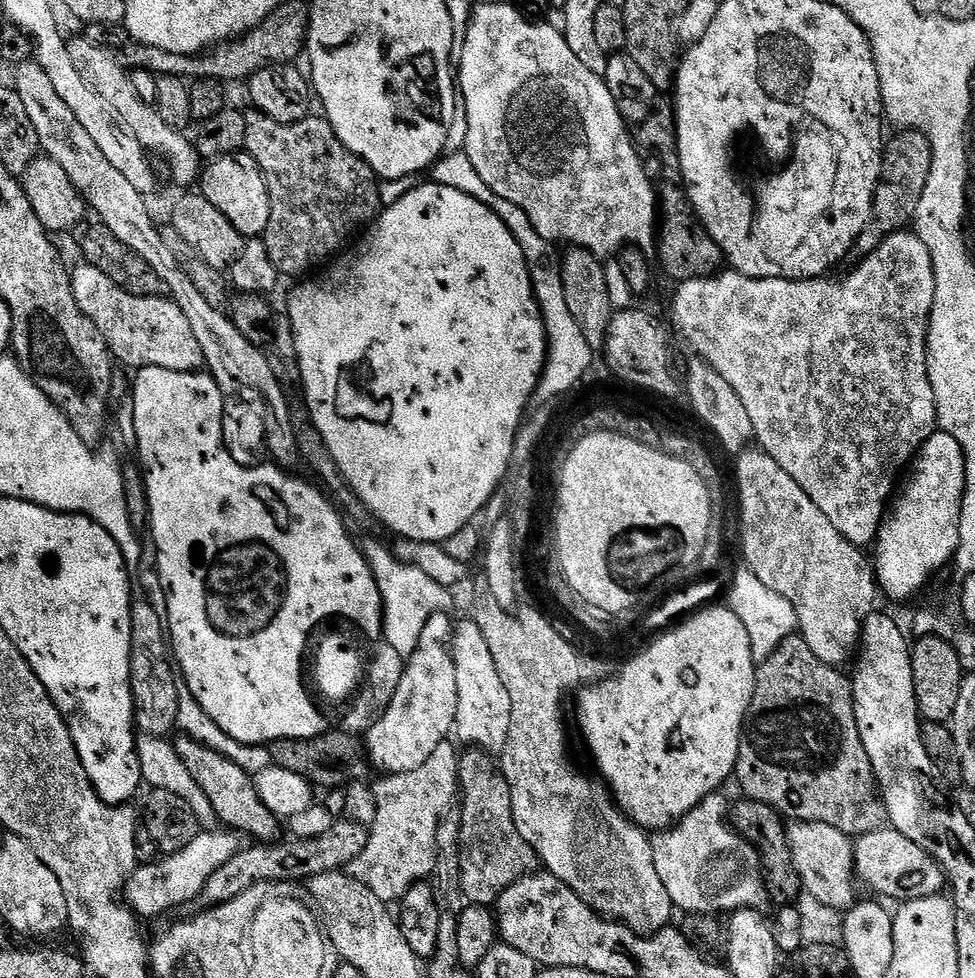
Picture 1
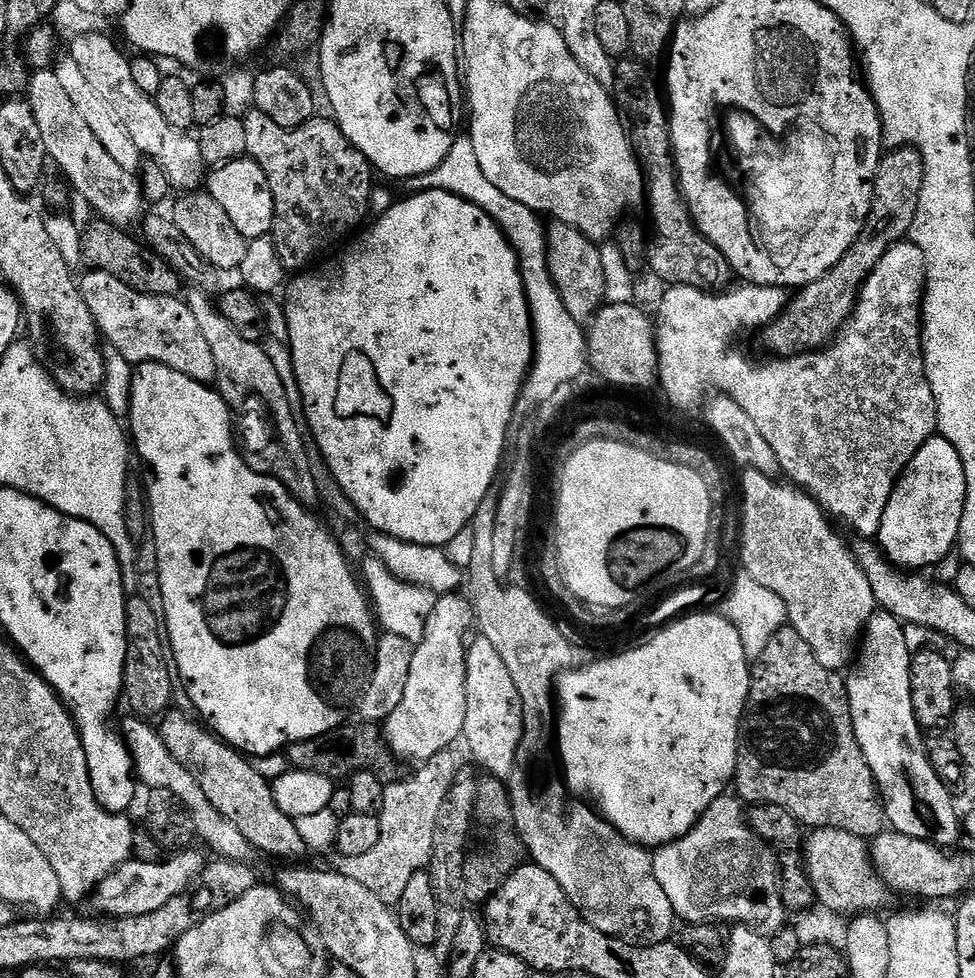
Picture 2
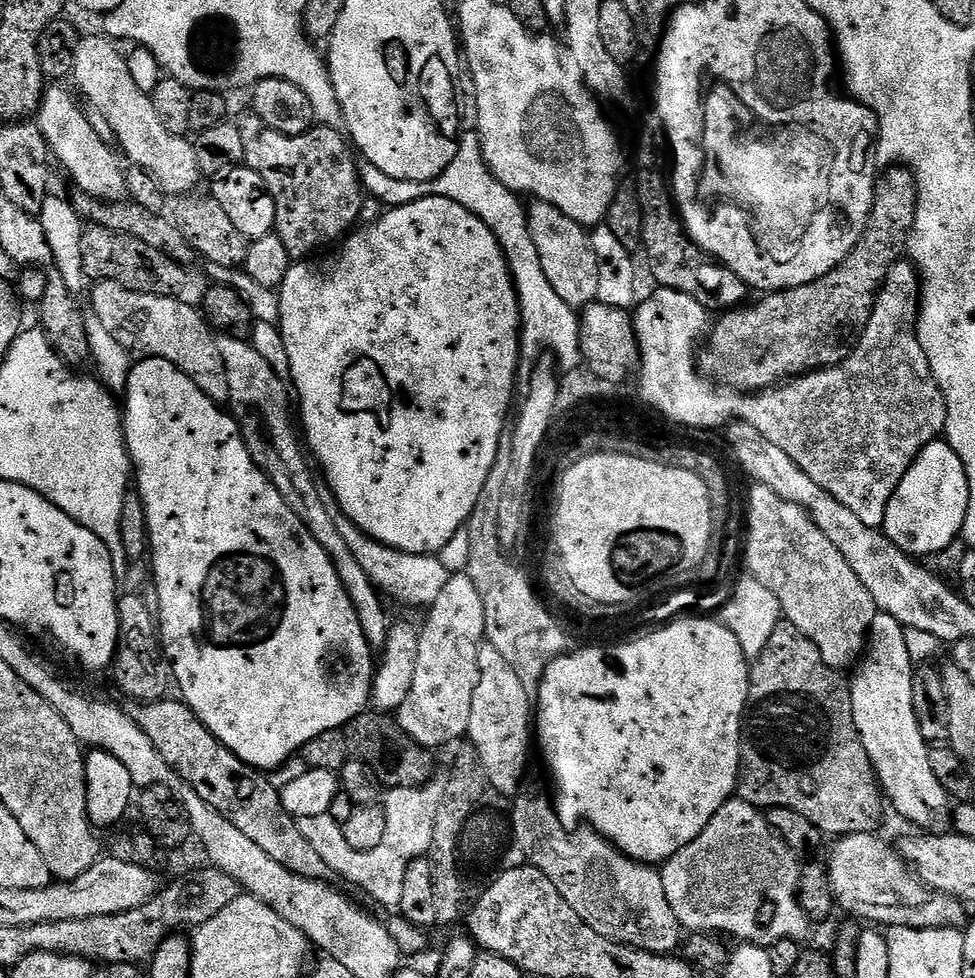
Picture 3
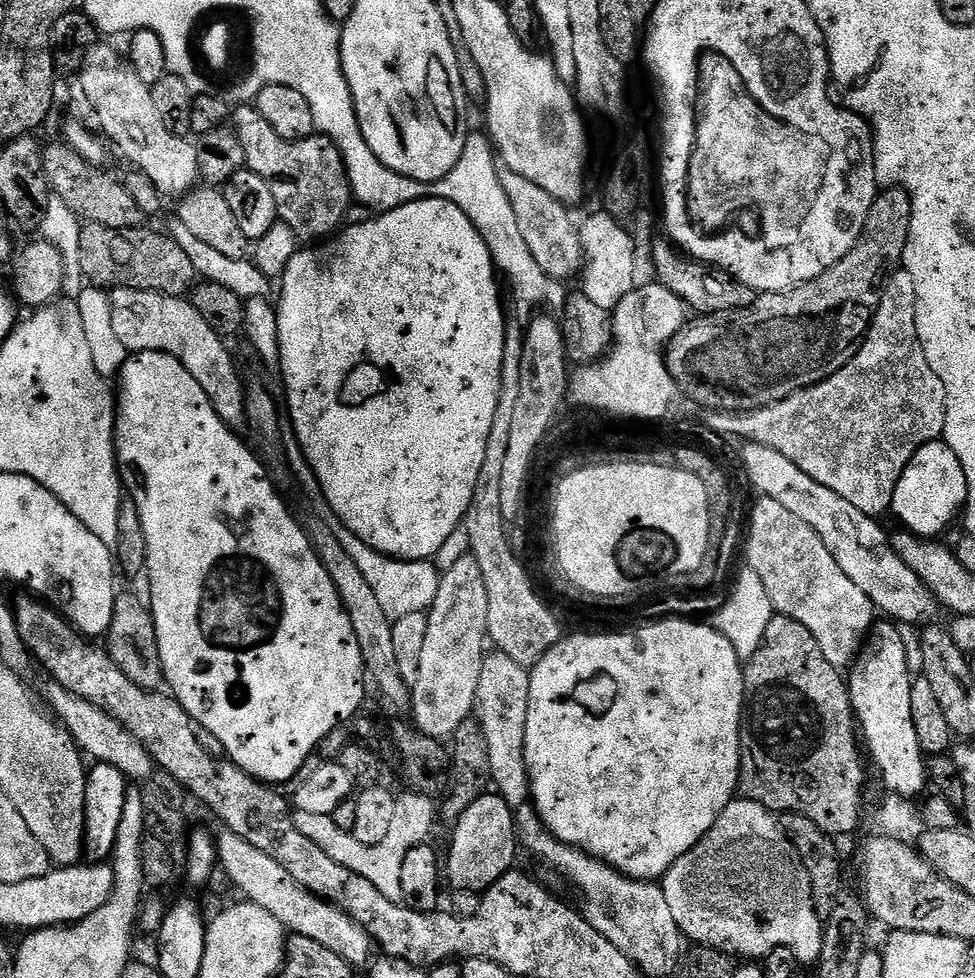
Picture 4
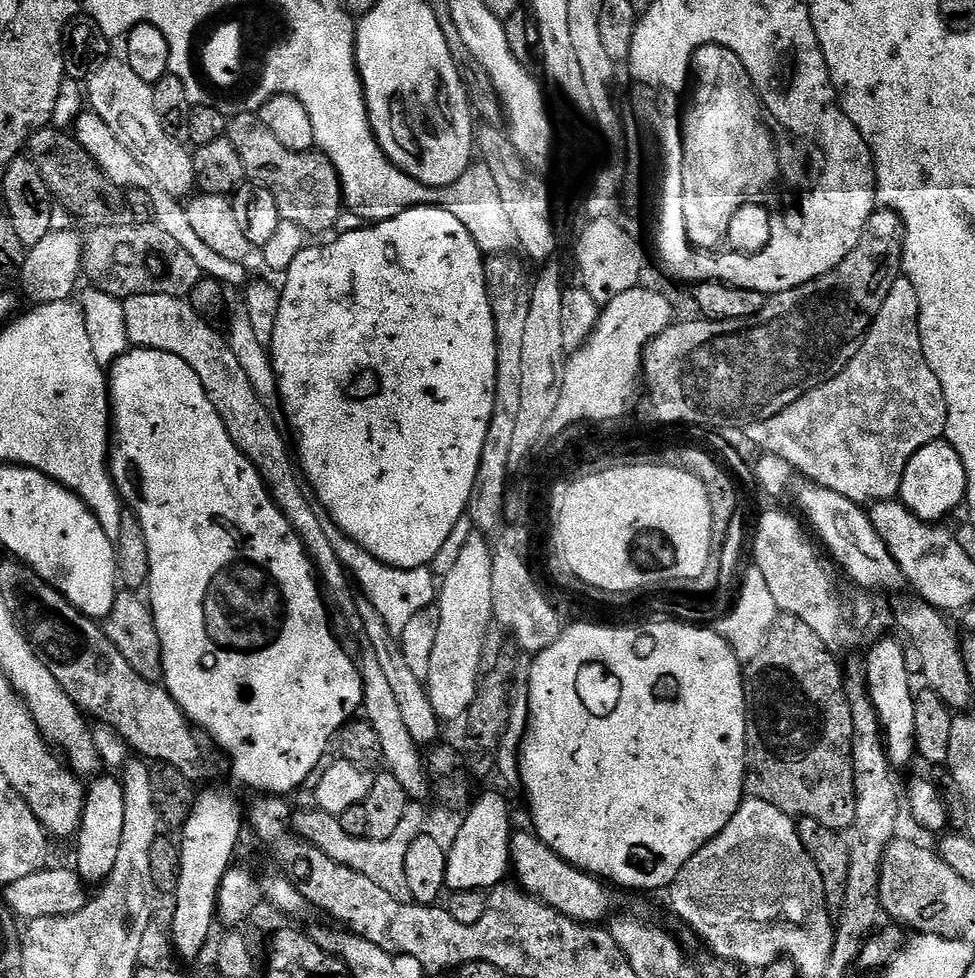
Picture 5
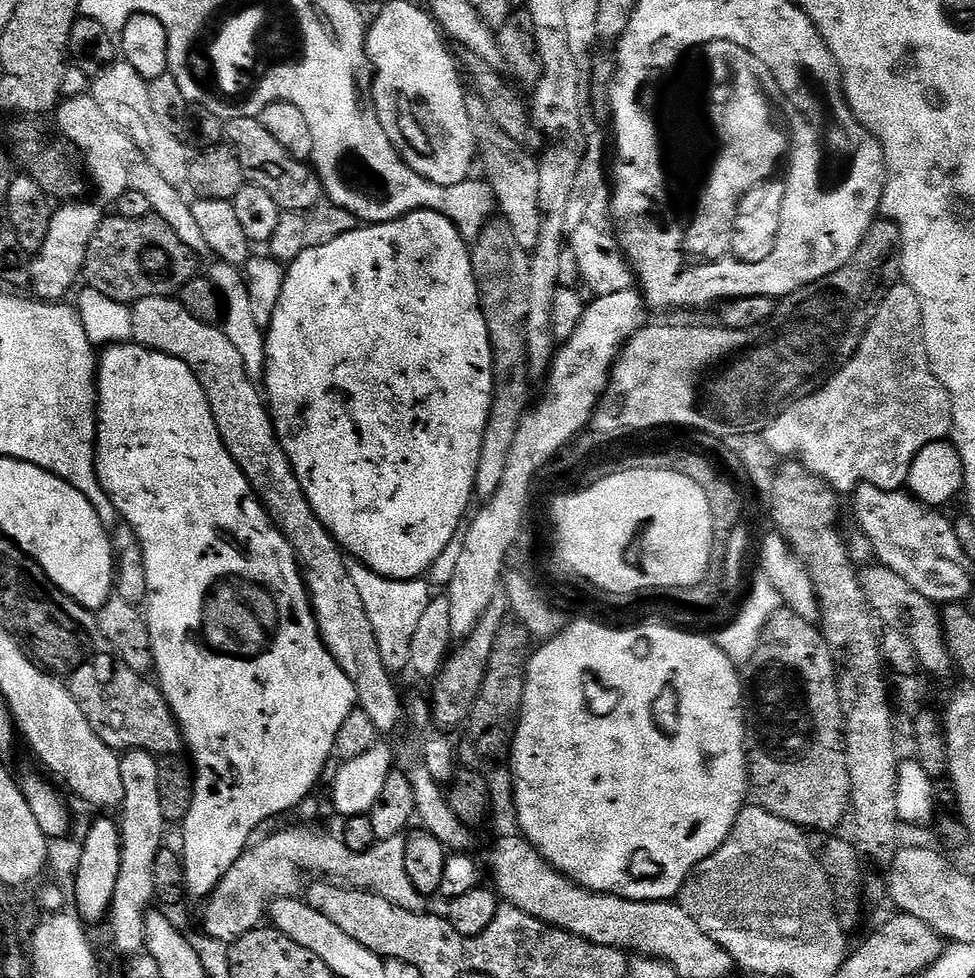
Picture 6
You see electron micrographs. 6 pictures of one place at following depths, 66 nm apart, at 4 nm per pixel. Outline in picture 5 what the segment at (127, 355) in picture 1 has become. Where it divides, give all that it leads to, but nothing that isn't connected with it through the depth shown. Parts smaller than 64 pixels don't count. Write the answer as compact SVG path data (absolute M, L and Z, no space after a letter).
M162 294L129 296L123 301L123 306L129 345L174 354L182 358L182 362L186 362L186 366L190 366L194 374L198 374L234 446L238 446L238 450L258 470L258 474L264 480L265 488L272 496L272 501L279 506L280 513L288 519L290 526L300 536L308 557L314 562L317 577L327 599L333 605L336 603L340 608L351 609L354 600L348 597L349 579L338 562L338 554L334 554L318 518L313 514L313 503L306 494L304 497L301 477L297 474L293 459L291 462L288 458L288 452L290 456L289 443L287 446L280 434L282 433L281 427L275 424L272 414L267 412L266 406L254 394L254 389L250 386L250 381L246 378L241 363L235 358L229 341L223 335L220 337L216 333L219 331L200 317L187 299L179 296L163 296Z

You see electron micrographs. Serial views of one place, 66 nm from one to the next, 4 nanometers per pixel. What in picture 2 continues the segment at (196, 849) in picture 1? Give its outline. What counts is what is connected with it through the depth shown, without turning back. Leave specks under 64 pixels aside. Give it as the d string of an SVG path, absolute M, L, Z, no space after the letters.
M177 851L173 860L161 858L155 864L142 862L130 858L121 864L115 872L111 872L102 883L97 886L94 901L101 908L103 915L108 918L121 916L137 916L138 914L151 914L161 906L166 906L170 898L178 898L178 894L187 892L192 880L203 871L206 865L205 853Z

